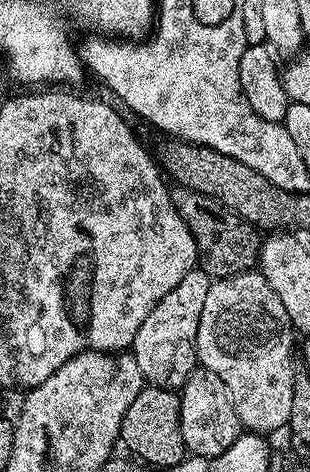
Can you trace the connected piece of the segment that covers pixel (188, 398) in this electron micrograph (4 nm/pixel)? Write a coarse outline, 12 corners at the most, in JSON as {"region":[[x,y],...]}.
{"region":[[223,378],[179,389],[186,453],[217,456],[243,432]]}

